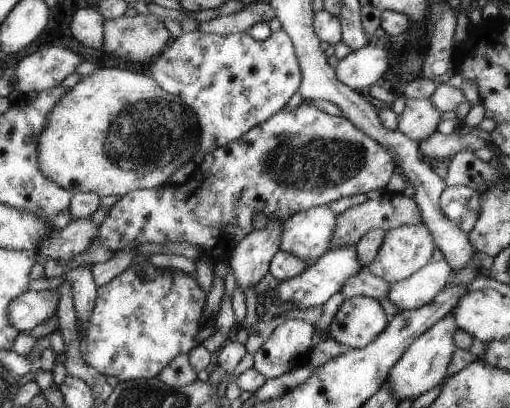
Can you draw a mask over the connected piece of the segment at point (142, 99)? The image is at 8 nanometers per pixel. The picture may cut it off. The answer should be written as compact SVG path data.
M105 68L97 69L89 75L81 76L79 82L70 87L63 93L63 96L57 101L47 117L47 124L38 138L38 161L40 162L40 171L51 182L57 184L65 190L75 193L95 193L101 198L103 196L121 196L135 189L152 189L162 187L170 183L170 176L185 165L198 152L198 142L200 135L200 122L194 110L184 104L184 102L175 95L165 92L157 81L150 75L141 74L141 72L132 72L130 69Z

